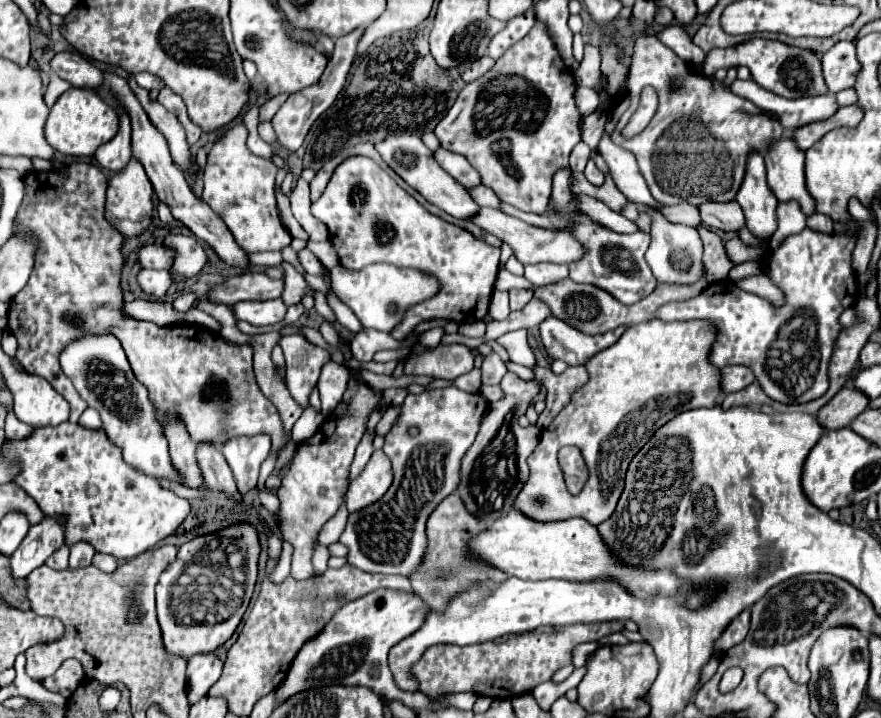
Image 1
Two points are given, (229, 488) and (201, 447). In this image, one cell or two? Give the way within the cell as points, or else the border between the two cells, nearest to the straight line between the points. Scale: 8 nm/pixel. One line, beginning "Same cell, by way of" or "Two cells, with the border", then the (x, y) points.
Same cell, by way of (219, 473)

